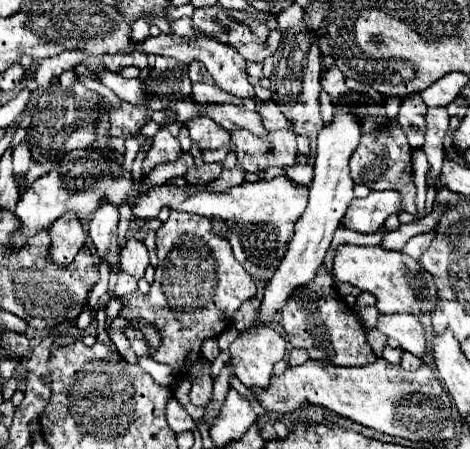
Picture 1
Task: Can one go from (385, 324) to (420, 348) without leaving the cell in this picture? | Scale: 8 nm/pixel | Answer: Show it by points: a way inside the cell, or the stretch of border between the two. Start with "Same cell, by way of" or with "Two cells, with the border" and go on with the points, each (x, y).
Same cell, by way of (403, 335)

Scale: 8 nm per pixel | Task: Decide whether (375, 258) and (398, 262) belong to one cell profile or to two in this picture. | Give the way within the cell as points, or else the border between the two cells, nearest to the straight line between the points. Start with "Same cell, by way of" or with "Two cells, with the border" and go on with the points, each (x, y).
Same cell, by way of (387, 260)

